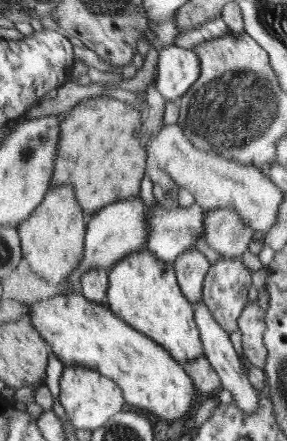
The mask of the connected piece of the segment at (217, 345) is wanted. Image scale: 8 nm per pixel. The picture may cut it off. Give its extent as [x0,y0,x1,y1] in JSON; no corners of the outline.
[194,300,259,414]

